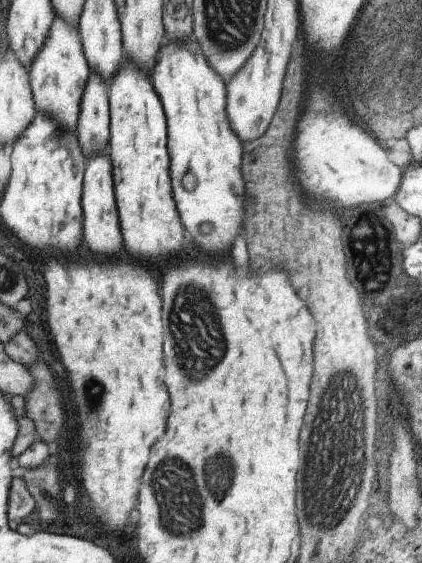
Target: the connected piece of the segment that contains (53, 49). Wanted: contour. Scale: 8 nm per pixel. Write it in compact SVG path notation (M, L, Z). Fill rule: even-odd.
M57 18L51 24L47 40L39 50L39 54L35 56L30 68L29 84L33 92L36 114L39 112L47 114L57 122L59 128L76 132L81 102L83 102L81 98L83 98L89 75L89 64L85 60L79 29L69 24L67 20Z

